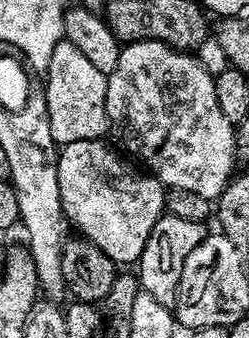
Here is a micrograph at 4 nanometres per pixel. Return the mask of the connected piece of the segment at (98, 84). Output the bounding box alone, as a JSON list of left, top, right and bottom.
[44,40,108,147]

